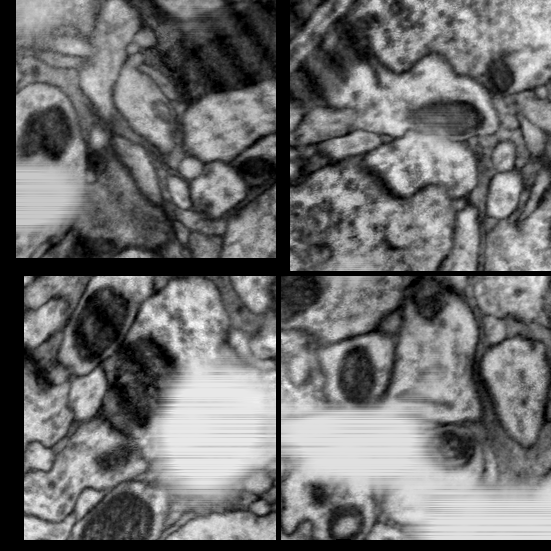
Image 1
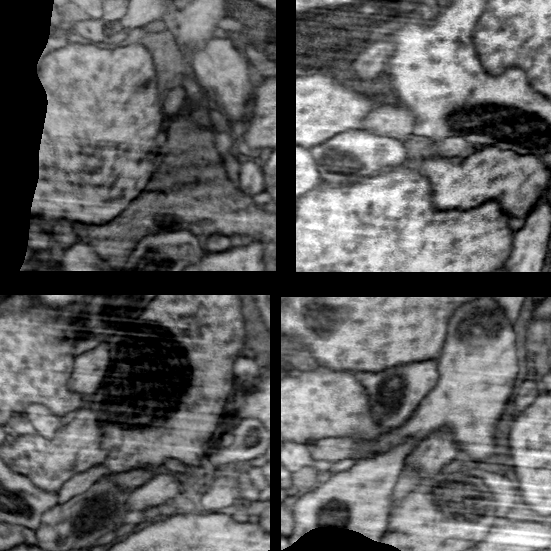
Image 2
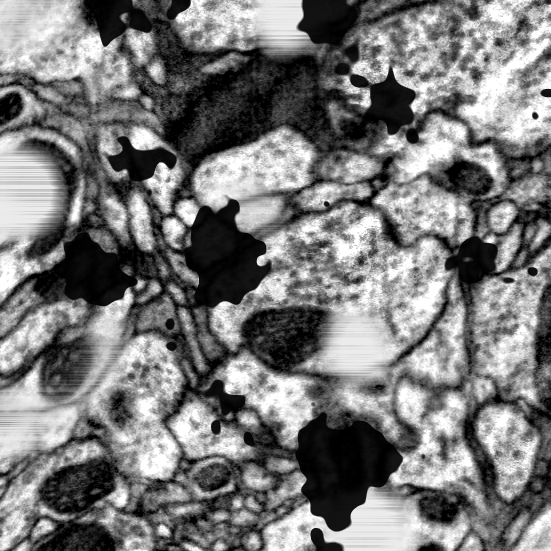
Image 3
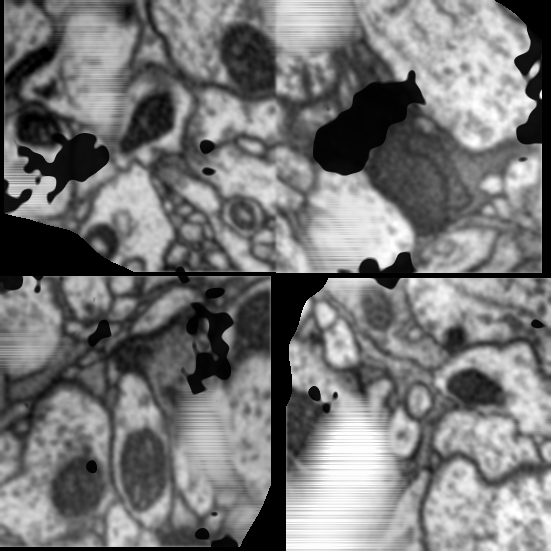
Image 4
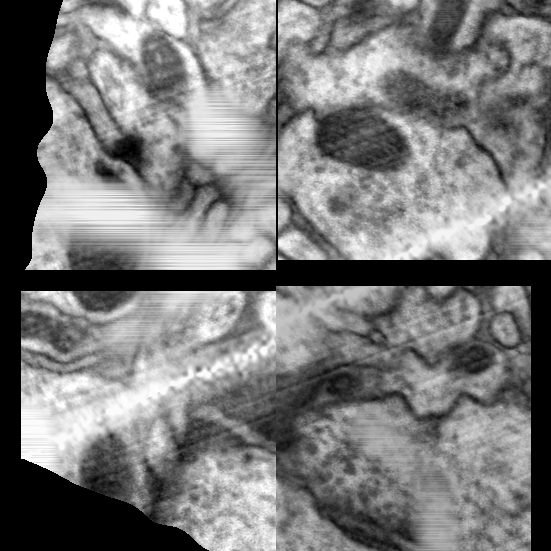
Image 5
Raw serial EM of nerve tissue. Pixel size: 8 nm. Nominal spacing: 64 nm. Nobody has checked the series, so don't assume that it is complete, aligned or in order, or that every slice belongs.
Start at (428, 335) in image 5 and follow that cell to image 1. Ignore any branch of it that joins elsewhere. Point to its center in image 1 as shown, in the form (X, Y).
(406, 165)

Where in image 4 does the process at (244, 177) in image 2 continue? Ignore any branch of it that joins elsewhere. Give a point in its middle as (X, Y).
(123, 307)

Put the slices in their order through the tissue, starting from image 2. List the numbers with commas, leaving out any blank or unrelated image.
2, 1, 4, 3, 5

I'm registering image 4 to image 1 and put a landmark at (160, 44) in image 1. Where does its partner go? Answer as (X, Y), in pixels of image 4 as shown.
(477, 190)

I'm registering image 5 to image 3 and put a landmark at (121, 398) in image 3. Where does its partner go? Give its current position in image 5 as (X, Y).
(225, 52)

